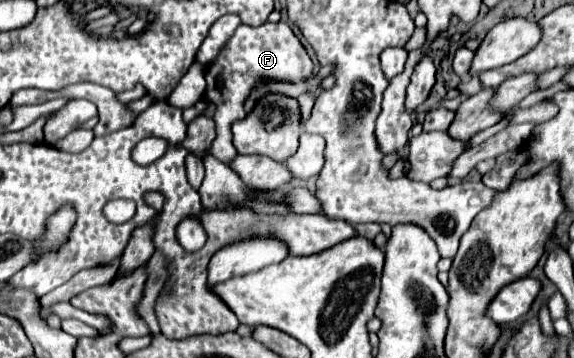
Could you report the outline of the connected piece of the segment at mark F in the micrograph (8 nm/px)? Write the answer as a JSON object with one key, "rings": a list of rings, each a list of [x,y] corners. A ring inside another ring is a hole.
{"rings":[[[264,23],[260,27],[248,27],[240,25],[226,47],[222,49],[222,55],[214,59],[210,65],[206,65],[206,91],[204,99],[208,103],[216,105],[214,111],[214,123],[216,123],[216,139],[212,143],[212,155],[220,159],[222,163],[228,163],[236,157],[236,149],[232,145],[232,123],[238,119],[244,119],[244,101],[252,93],[254,87],[266,81],[284,81],[284,83],[300,83],[310,79],[314,73],[314,63],[308,57],[306,49],[302,47],[300,39],[292,33],[290,25],[280,23]]]}

